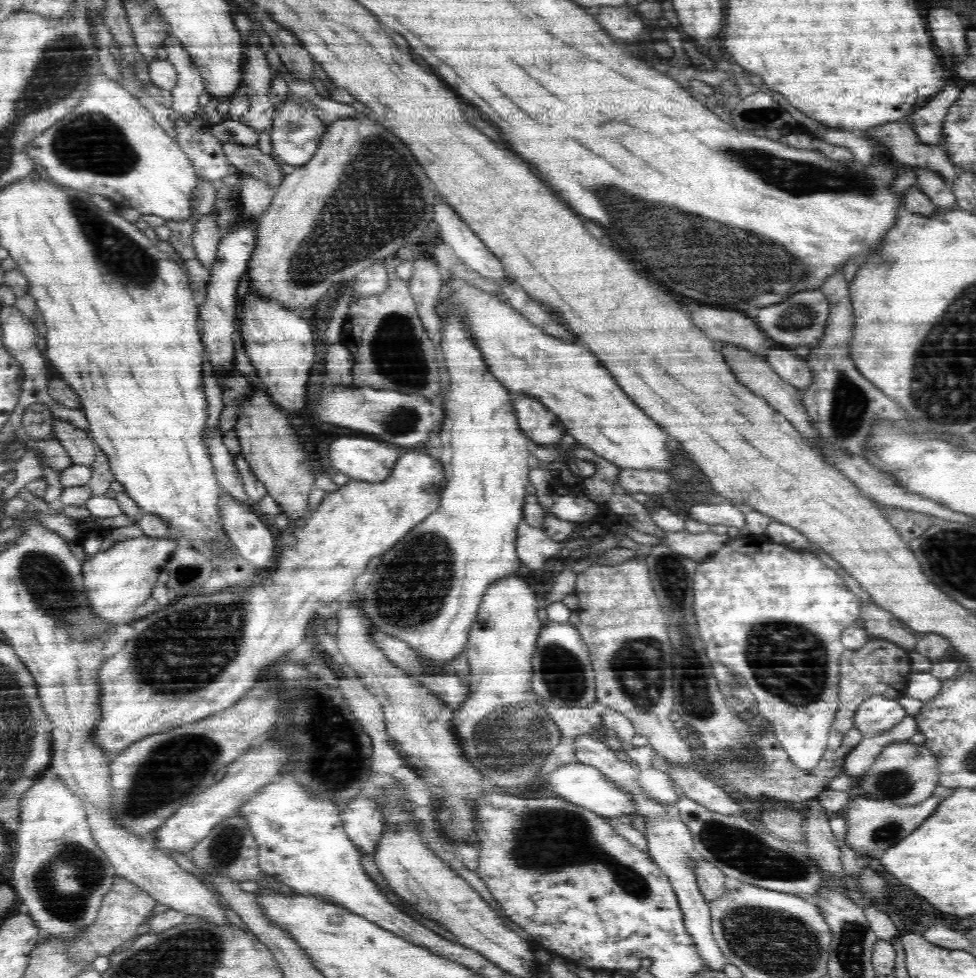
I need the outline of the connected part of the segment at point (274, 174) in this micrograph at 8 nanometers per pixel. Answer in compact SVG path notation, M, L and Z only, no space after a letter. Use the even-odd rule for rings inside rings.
M230 142L224 144L222 149L239 172L249 174L256 180L267 182L268 186L274 186L276 190L279 188L285 174L274 157L262 153L256 145L250 144L232 144Z

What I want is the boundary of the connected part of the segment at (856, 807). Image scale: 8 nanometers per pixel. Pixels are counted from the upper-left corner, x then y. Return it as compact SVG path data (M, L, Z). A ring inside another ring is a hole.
M940 791L924 802L910 806L898 806L890 801L856 797L856 799L849 801L843 811L847 825L844 841L858 857L869 856L879 859L887 848L898 844L906 835L912 834L916 828L930 818L931 814L934 814L934 810L938 808L938 804L942 800L942 795L943 792Z

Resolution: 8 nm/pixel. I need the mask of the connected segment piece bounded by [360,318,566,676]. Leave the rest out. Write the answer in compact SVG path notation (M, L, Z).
M448 318L448 321L444 322L439 349L442 350L442 354L444 354L446 370L448 370L448 376L450 376L450 386L448 386L448 392L446 392L444 400L442 400L443 406L445 406L444 413L446 413L446 418L444 418L444 422L442 422L439 431L440 442L442 442L440 461L444 467L446 479L446 488L442 493L439 507L432 512L432 514L427 515L422 522L418 523L418 526L414 526L406 535L403 535L402 538L398 540L398 544L396 544L386 556L382 556L382 566L378 566L378 570L376 570L376 576L380 576L380 578L372 578L372 584L366 588L364 598L360 600L362 612L364 612L364 615L366 615L370 624L376 630L406 642L407 646L409 646L409 650L417 656L419 665L423 667L423 663L425 662L425 666L431 668L431 673L428 673L427 676L434 676L434 674L436 674L436 671L434 670L442 670L447 662L450 662L450 660L465 652L472 625L476 620L481 602L484 600L485 592L488 590L488 587L493 582L496 582L496 580L503 579L509 574L518 574L521 566L521 559L517 554L517 528L523 520L522 510L524 508L524 497L526 495L525 489L529 484L529 469L533 463L531 454L532 447L533 445L556 445L560 442L562 435L566 432L558 416L546 409L546 406L540 405L538 401L535 401L534 397L523 396L522 393L516 393L516 400L514 400L514 406L512 406L513 402L510 400L511 392L491 374L490 369L486 366L486 361L482 360L478 348L475 348L471 341L472 339L468 337L467 334L463 333L463 326L458 324L458 320Z

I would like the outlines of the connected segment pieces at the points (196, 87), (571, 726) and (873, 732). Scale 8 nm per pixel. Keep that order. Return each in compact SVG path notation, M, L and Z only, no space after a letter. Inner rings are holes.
M169 36L163 46L168 54L168 60L174 64L174 69L178 73L176 86L171 90L173 96L171 111L175 114L181 112L190 117L197 117L202 114L199 98L204 92L204 79L178 38Z
M542 700L550 717L557 723L563 738L577 736L601 735L603 726L600 709L590 707L559 707L550 700Z
M872 695L866 698L855 711L854 728L862 733L862 738L874 739L882 732L896 726L906 716L908 713L904 711L898 699Z

